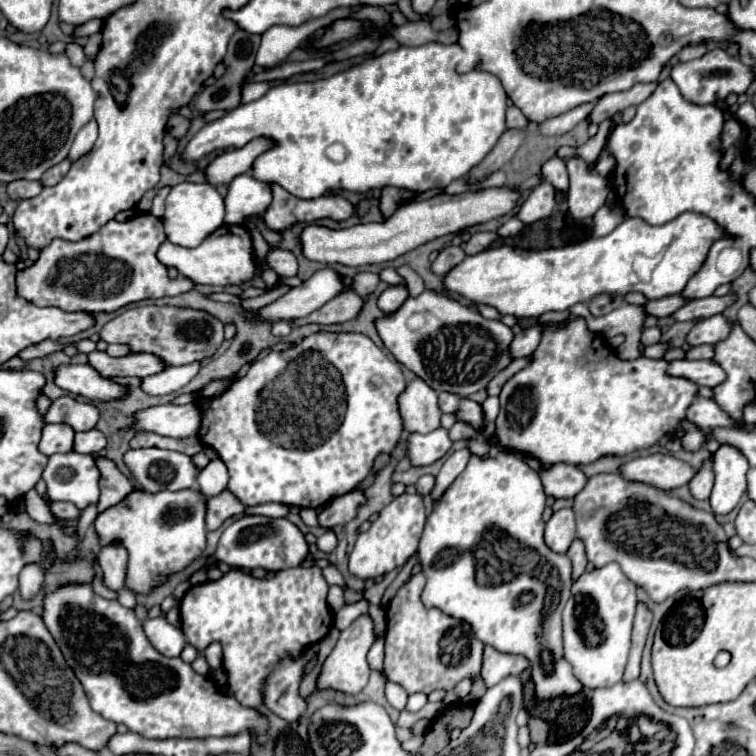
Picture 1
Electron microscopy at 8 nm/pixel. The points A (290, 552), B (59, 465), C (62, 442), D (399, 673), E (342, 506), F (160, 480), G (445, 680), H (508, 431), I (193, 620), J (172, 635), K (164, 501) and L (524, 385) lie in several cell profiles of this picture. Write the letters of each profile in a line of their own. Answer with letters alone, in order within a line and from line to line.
A
B
C
D G
E
F
H L
I
J
K

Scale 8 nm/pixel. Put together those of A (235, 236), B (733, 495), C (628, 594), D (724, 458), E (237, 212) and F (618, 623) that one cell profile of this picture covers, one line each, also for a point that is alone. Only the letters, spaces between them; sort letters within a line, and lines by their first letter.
A
B D
C F
E

